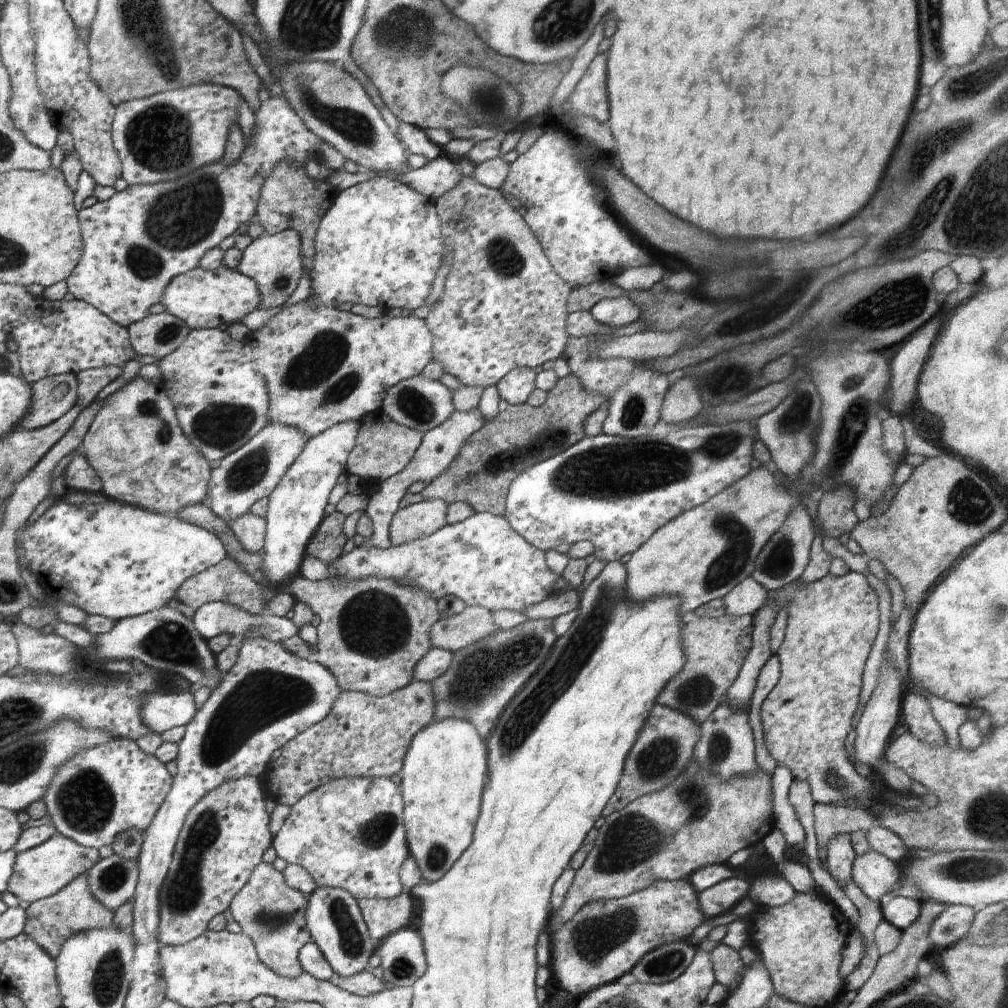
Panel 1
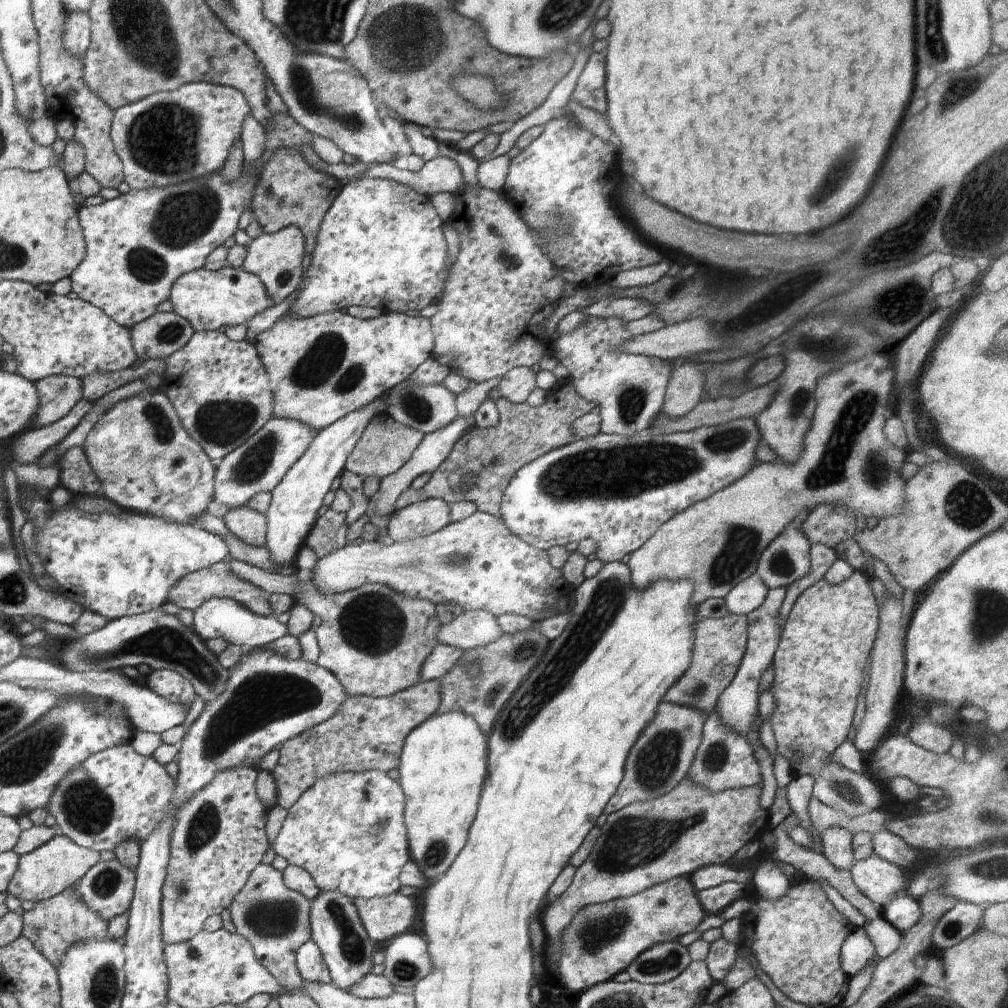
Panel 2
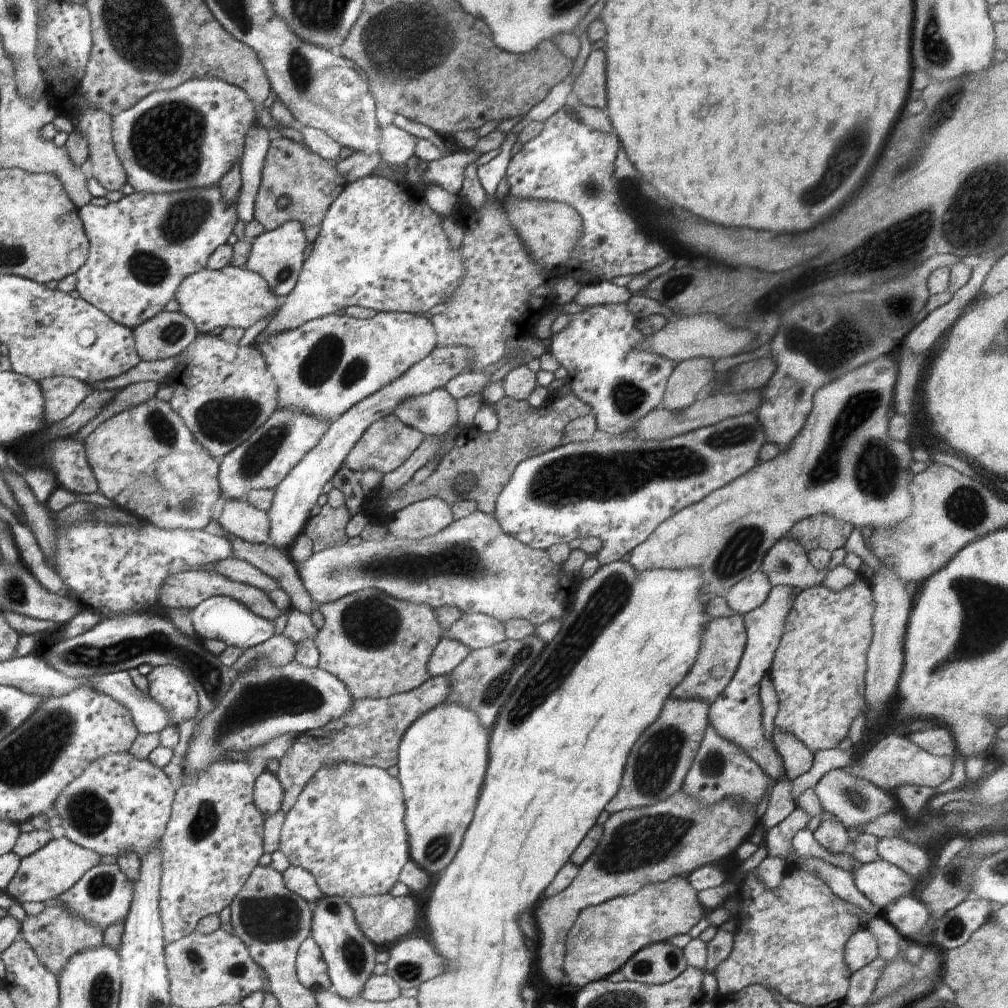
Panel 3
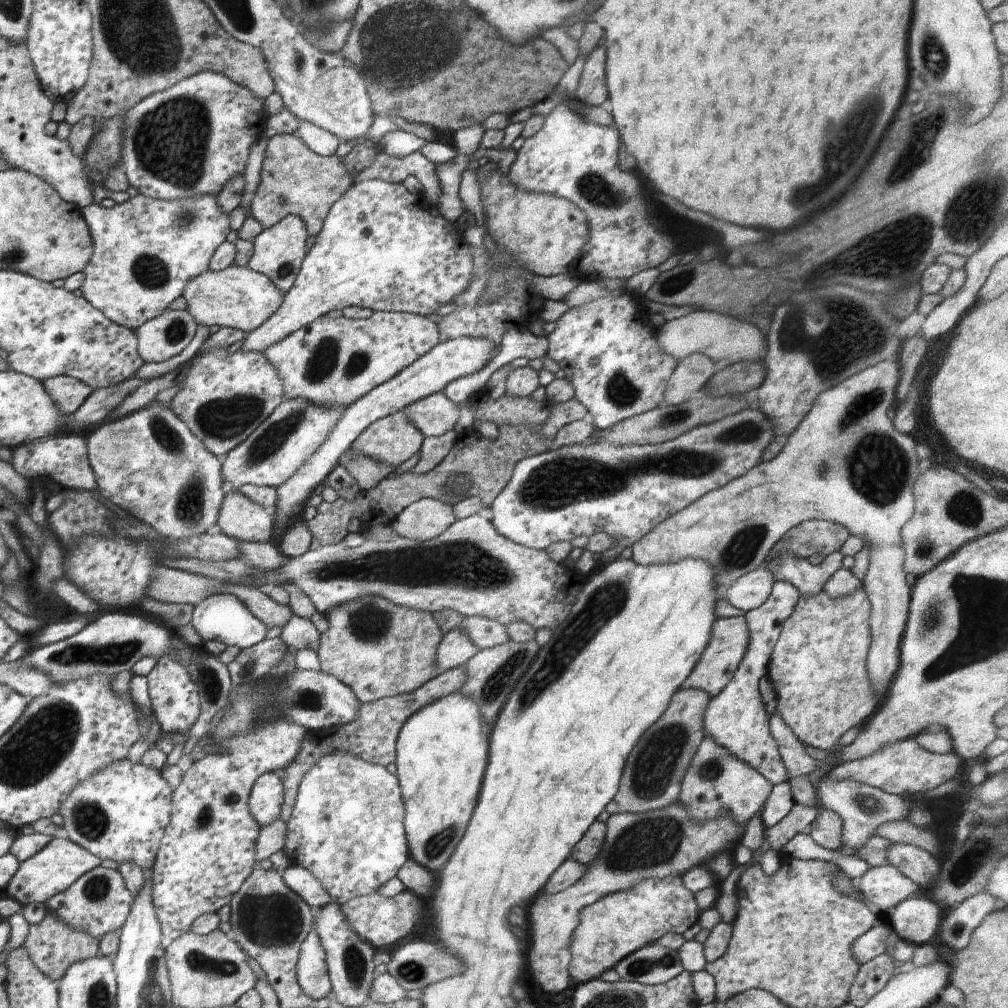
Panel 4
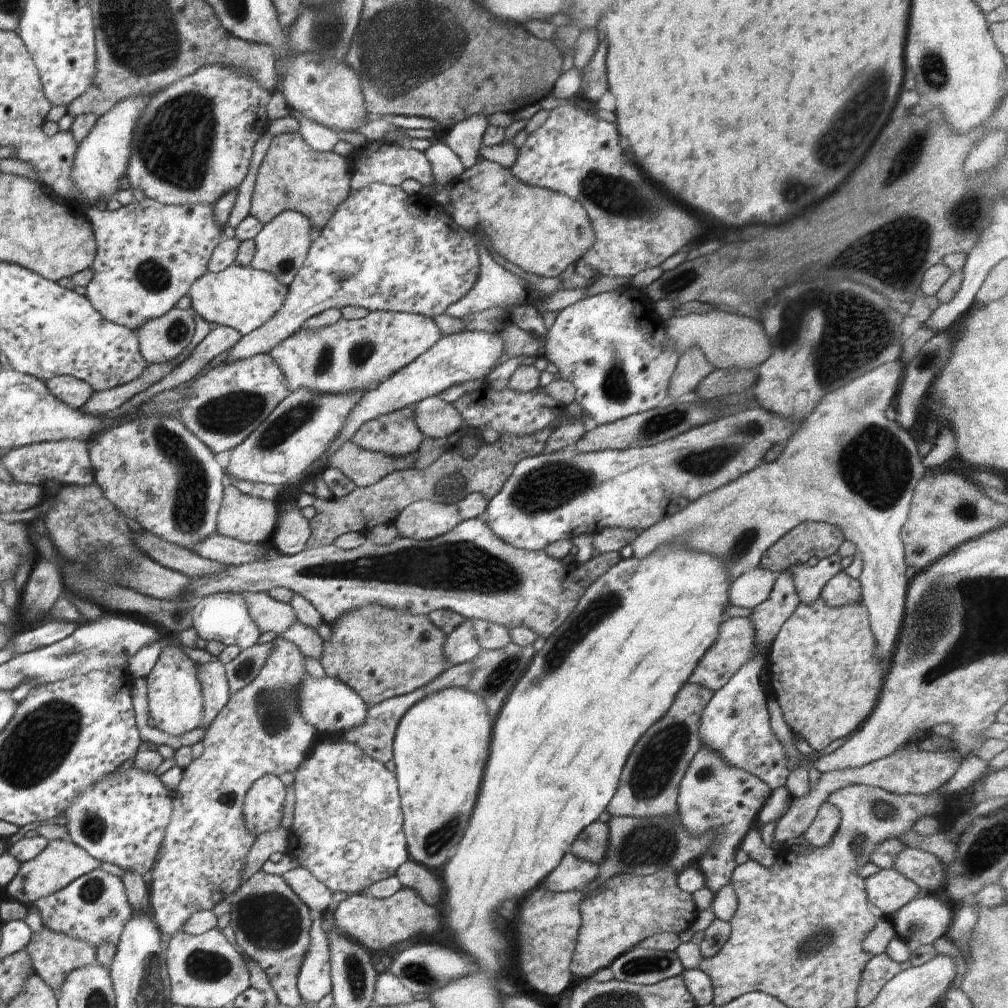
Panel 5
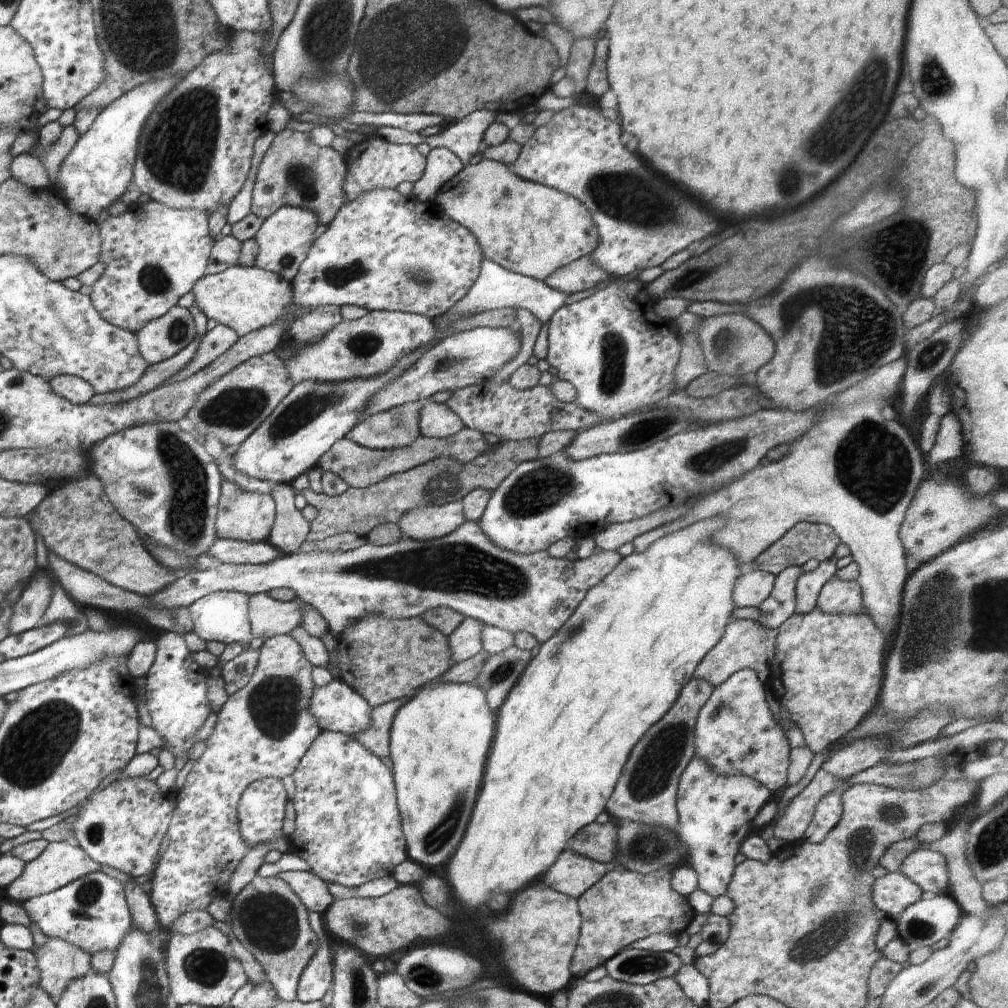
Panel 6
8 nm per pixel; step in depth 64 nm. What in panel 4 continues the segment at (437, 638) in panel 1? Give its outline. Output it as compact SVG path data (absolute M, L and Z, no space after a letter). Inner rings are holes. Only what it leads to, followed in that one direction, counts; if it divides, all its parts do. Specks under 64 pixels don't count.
M481 616L464 617L455 630L464 632L470 642L480 649L494 648L509 641L503 624Z

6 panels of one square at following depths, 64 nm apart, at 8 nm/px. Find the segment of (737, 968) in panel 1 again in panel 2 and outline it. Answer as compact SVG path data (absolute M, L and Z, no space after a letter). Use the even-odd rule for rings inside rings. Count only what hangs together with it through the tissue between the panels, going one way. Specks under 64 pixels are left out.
M720 936L718 940L710 944L705 961L708 972L716 983L722 982L724 976L730 972L732 964L736 962L736 956L738 956L738 947L737 942L727 940L724 936Z

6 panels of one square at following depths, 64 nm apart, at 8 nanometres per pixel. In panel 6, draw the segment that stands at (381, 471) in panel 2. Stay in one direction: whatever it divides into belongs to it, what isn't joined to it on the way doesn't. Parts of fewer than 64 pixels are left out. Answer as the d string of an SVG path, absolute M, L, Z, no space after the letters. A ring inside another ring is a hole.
M422 401L407 403L385 412L363 416L345 436L359 446L375 450L402 449L420 436Z

